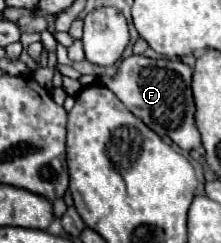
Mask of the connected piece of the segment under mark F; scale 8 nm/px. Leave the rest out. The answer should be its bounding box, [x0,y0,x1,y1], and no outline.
[100,55,200,149]

